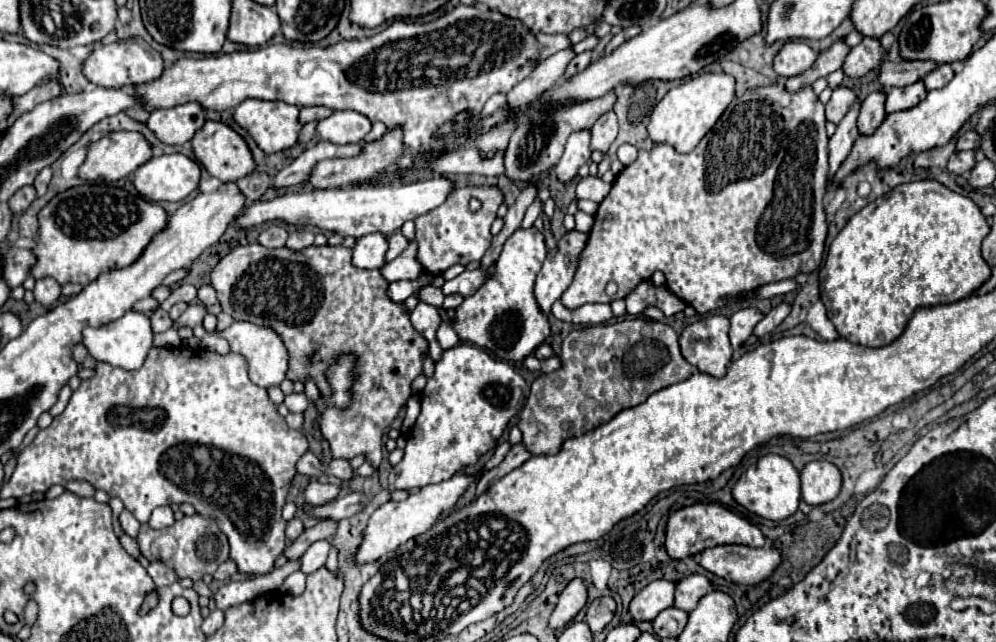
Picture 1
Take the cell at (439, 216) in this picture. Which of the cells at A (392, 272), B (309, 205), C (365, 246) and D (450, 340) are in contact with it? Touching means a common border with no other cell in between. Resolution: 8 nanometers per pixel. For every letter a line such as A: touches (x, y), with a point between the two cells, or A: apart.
A: touches (416, 256)
B: touches (438, 206)
C: apart
D: apart

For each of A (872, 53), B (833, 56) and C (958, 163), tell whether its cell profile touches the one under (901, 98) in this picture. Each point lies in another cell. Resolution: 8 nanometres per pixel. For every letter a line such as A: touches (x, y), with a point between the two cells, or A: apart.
A: apart
B: apart
C: apart

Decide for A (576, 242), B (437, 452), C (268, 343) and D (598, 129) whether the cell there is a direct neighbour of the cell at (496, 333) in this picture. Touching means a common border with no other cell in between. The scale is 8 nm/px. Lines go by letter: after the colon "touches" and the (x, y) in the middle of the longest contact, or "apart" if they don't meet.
A: touches (534, 286)
B: touches (472, 344)
C: apart
D: apart

